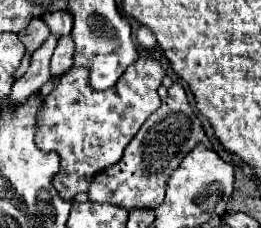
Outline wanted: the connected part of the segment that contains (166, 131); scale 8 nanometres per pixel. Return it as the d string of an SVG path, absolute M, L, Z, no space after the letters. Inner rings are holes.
M174 83L168 89L168 97L162 101L160 109L148 117L144 127L138 131L136 139L126 147L124 157L116 167L108 167L108 171L102 171L96 177L96 183L92 183L88 195L90 201L98 203L116 203L126 207L128 211L134 209L156 209L166 195L166 183L172 175L172 171L178 167L180 159L192 151L194 145L206 143L208 147L210 141L202 129L200 119L194 115L186 91L182 85Z

